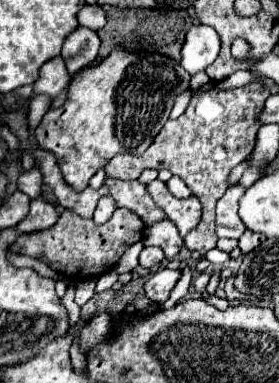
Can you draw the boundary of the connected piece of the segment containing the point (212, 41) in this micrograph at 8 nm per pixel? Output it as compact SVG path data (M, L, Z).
M196 24L186 32L186 40L182 46L182 66L186 72L196 74L208 68L218 58L220 52L220 36L216 30L204 24Z

